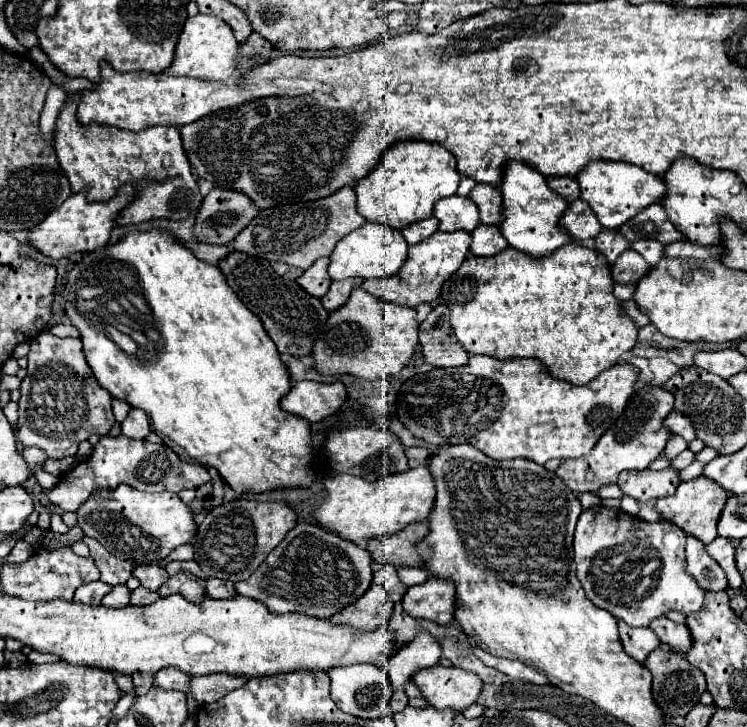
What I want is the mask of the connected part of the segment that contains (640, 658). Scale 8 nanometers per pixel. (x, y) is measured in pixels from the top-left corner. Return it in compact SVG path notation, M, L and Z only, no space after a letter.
M618 621L618 631L626 653L638 663L644 663L648 653L652 653L660 645L658 635L648 627L630 627L624 621Z

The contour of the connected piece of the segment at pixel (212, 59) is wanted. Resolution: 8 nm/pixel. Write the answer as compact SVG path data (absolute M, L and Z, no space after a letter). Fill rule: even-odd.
M198 13L194 17L188 17L184 31L180 35L180 41L178 41L176 57L172 65L168 67L168 71L174 75L192 75L192 77L202 77L202 79L228 81L236 73L238 47L240 43L236 41L234 31L230 29L226 21L214 15Z

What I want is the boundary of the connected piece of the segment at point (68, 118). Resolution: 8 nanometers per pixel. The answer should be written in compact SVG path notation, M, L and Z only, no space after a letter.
M78 93L68 95L54 127L54 149L74 193L88 187L88 201L108 201L120 185L136 183L136 203L130 203L116 219L116 223L122 225L158 217L186 219L190 213L200 209L202 195L190 171L190 163L182 149L180 133L176 127L148 127L134 133L98 123L82 125L76 119L78 101Z

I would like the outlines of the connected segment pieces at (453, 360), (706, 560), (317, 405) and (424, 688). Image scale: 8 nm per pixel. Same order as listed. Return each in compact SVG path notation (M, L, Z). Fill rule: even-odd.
M436 305L420 323L420 345L426 363L434 367L460 367L468 361L468 351L458 343L450 327L450 309Z
M688 537L686 561L688 561L686 571L698 581L698 585L702 585L702 589L718 591L718 589L728 587L728 581L726 581L726 575L722 573L722 567L706 553L704 543L700 539Z
M298 381L286 397L282 397L280 407L292 415L306 421L322 421L324 417L336 413L346 399L346 387L338 383L316 383Z
M432 665L416 671L410 681L436 709L450 707L454 711L464 711L478 699L478 693L482 691L482 679L476 673L458 667Z

